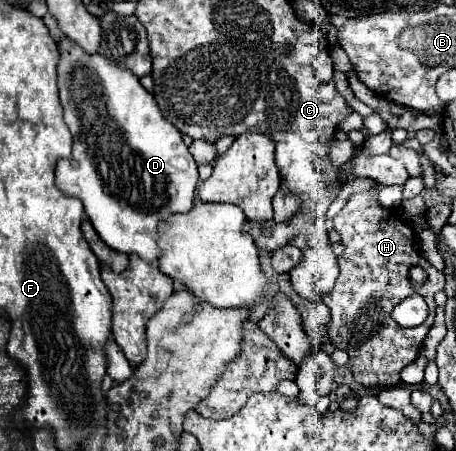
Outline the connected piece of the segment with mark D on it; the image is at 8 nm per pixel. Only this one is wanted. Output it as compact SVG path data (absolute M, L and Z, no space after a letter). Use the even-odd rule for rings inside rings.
M70 39L58 43L58 87L64 107L64 121L72 131L74 149L72 161L60 159L56 165L56 187L70 197L84 203L84 209L100 235L100 239L118 253L136 253L146 263L160 259L158 225L168 221L174 213L188 213L194 207L194 191L198 185L198 167L188 147L182 141L182 133L168 123L154 97L140 85L138 77L118 65L110 63L104 55L88 55Z

